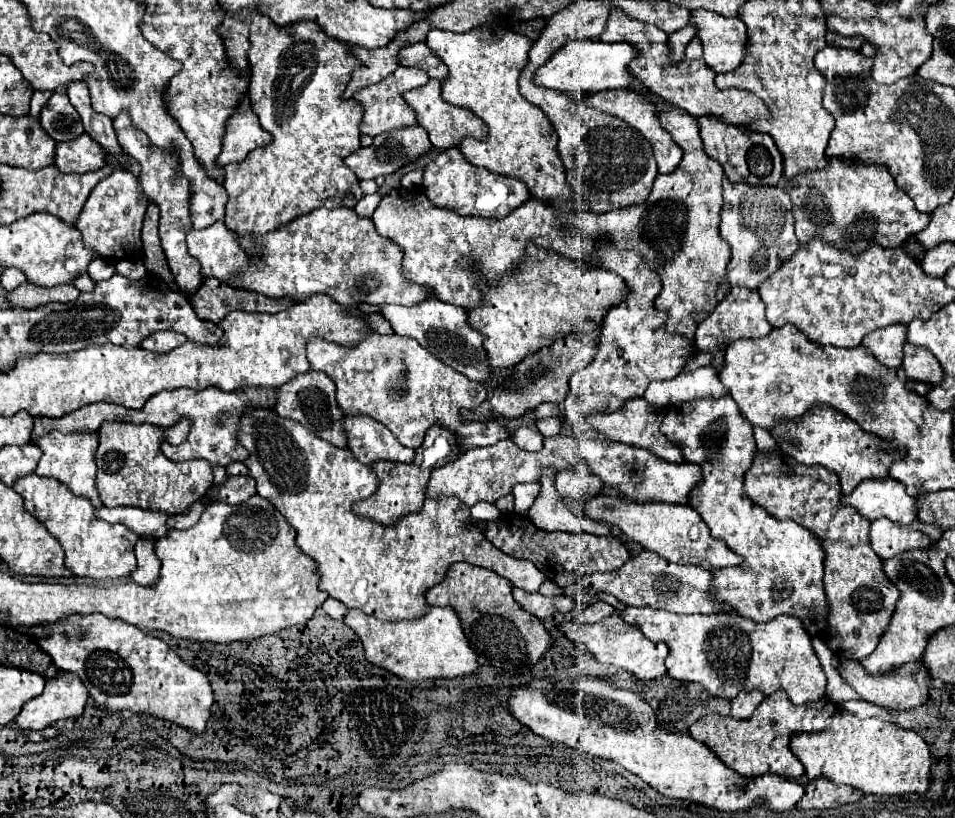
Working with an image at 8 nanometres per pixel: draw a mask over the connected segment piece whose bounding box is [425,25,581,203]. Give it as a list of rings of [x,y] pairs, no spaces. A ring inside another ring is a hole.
[[[495,25],[475,27],[467,33],[451,33],[433,29],[427,33],[429,49],[449,67],[449,77],[443,81],[443,99],[451,105],[465,107],[481,117],[489,127],[489,139],[477,141],[467,137],[459,149],[471,165],[485,167],[491,173],[517,177],[535,199],[553,201],[581,201],[569,189],[563,163],[557,153],[557,133],[547,121],[547,115],[531,105],[519,93],[519,75],[527,65],[531,41]]]

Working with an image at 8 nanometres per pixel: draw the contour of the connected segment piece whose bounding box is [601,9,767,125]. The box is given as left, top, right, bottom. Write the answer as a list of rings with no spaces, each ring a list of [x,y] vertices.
[[[611,9],[611,15],[607,21],[605,33],[601,35],[601,41],[605,41],[605,43],[627,41],[629,45],[633,45],[639,51],[639,57],[635,61],[631,61],[631,65],[629,65],[629,71],[633,73],[633,77],[639,79],[643,85],[647,85],[661,99],[685,109],[693,117],[717,117],[729,125],[749,123],[753,119],[767,117],[767,111],[765,111],[767,107],[759,101],[759,97],[753,97],[753,95],[737,91],[737,89],[721,91],[713,81],[715,73],[709,67],[705,67],[703,59],[697,59],[697,61],[685,59],[681,63],[671,63],[667,35],[653,25],[627,17],[619,9]]]

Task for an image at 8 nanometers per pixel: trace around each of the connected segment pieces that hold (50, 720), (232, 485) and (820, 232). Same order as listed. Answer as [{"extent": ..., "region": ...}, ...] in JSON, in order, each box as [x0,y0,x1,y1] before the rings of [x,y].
[{"extent":[15,671,87,733],"region":[[[61,671],[59,677],[47,681],[43,695],[23,705],[21,713],[15,717],[15,725],[23,733],[41,731],[61,719],[75,719],[83,713],[87,697],[81,679],[73,673]]]},{"extent":[207,477,257,505],"region":[[[227,477],[227,481],[221,487],[211,487],[207,495],[213,497],[215,501],[239,505],[255,495],[253,487],[257,487],[257,485],[251,477]]]},{"extent":[789,157,929,253],"region":[[[831,157],[825,171],[811,171],[797,175],[789,185],[793,201],[795,235],[801,245],[813,237],[849,249],[849,253],[863,253],[869,245],[901,247],[907,237],[923,231],[929,225],[929,215],[915,209],[911,197],[897,189],[891,173],[883,165],[847,165]]]}]

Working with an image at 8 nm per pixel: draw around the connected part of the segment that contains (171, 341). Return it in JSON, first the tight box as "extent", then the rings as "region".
{"extent":[141,331,187,353],"region":[[[155,331],[153,335],[149,335],[141,347],[147,349],[147,351],[153,351],[153,353],[169,353],[173,351],[175,347],[183,345],[187,341],[185,335],[179,335],[175,331]]]}

